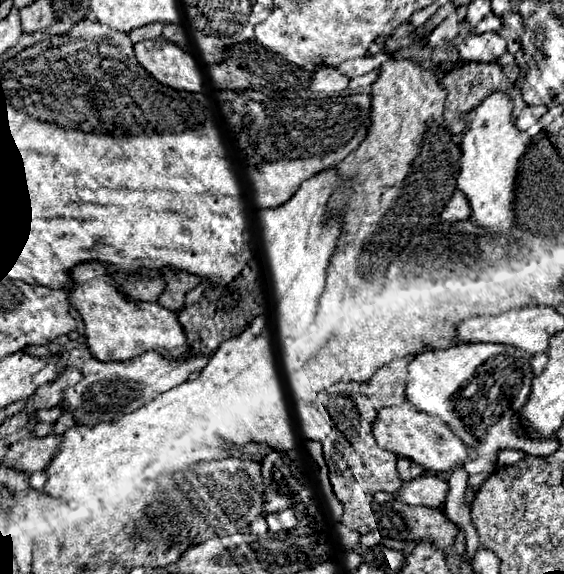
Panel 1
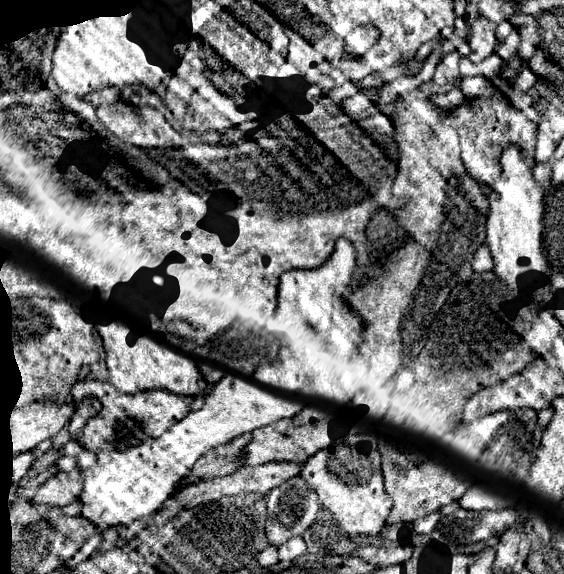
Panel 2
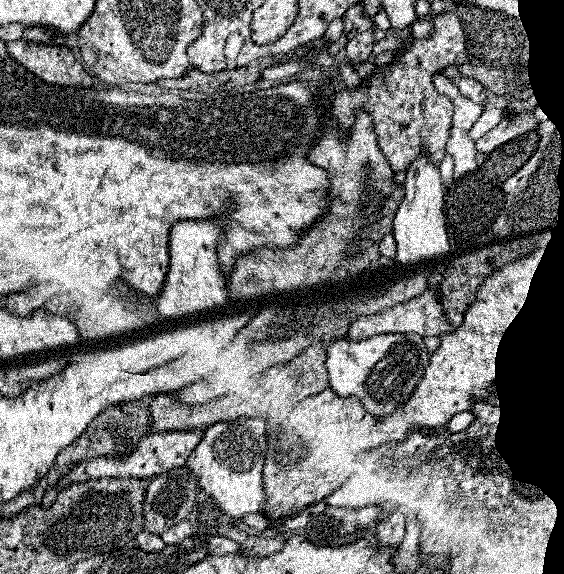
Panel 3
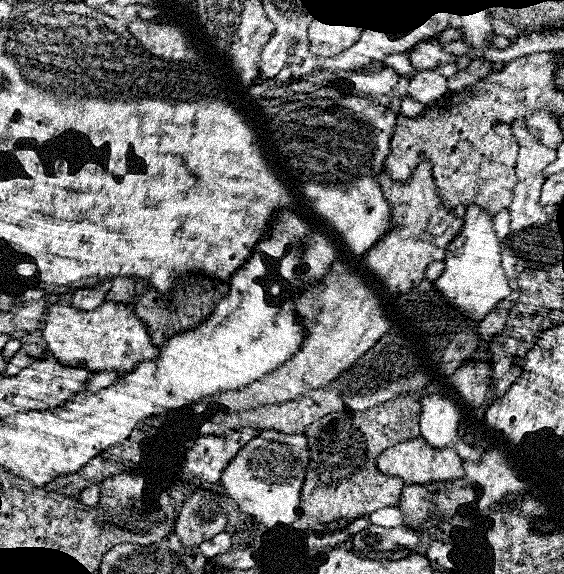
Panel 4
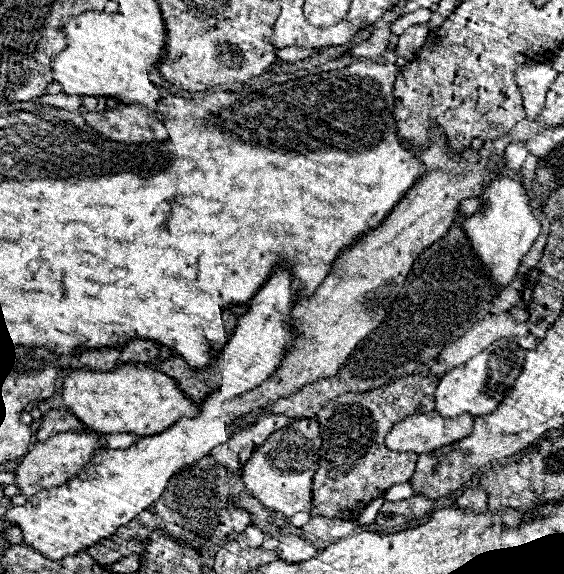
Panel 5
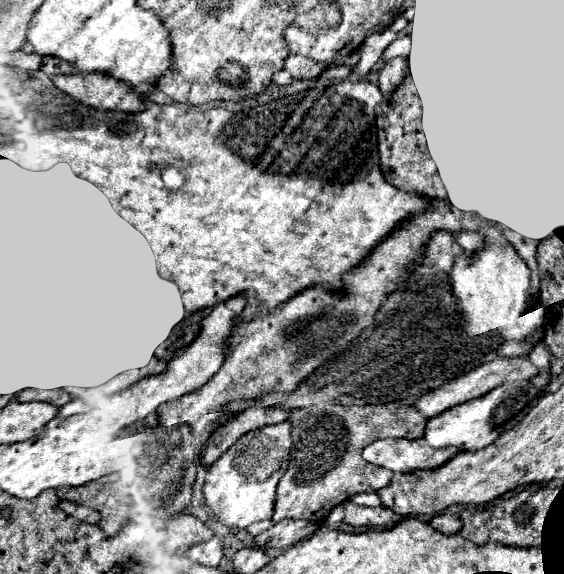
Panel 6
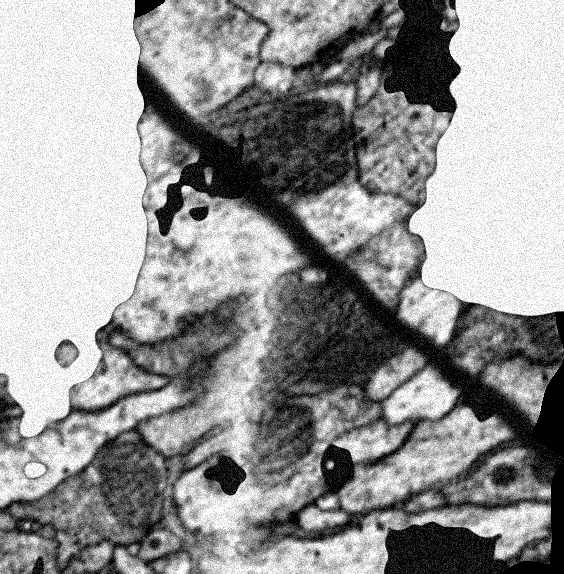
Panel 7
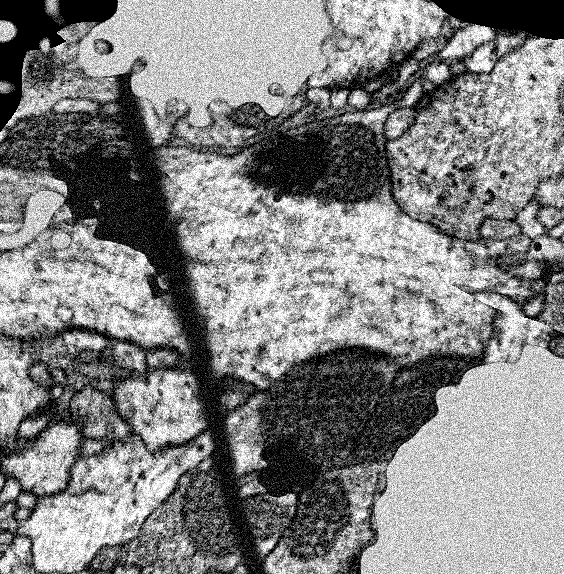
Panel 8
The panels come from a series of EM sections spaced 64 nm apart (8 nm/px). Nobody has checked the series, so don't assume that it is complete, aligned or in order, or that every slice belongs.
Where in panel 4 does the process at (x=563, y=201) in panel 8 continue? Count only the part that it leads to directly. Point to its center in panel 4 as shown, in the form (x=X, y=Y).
(x=533, y=160)

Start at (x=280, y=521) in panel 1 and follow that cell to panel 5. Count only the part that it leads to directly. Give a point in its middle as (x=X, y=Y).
(x=252, y=538)

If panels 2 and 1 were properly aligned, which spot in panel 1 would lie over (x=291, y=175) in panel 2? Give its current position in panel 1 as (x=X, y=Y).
(x=265, y=126)

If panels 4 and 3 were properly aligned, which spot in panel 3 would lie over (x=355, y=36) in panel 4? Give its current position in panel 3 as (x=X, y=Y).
(x=295, y=21)

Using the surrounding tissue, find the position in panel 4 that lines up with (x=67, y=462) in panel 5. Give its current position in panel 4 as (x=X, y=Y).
(x=35, y=395)

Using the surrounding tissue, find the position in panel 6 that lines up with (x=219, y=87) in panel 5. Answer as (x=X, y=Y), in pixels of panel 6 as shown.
(x=212, y=101)

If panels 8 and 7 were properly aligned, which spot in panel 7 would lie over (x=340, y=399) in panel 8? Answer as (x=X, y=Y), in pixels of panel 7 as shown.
(x=304, y=323)

